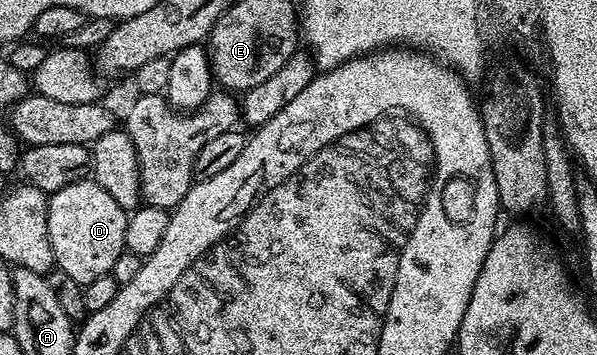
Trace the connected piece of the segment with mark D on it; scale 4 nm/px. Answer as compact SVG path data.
M95 179L75 181L62 187L48 199L48 230L50 247L54 247L55 268L60 269L79 285L112 272L118 255L125 253L128 213L114 203L107 191Z

